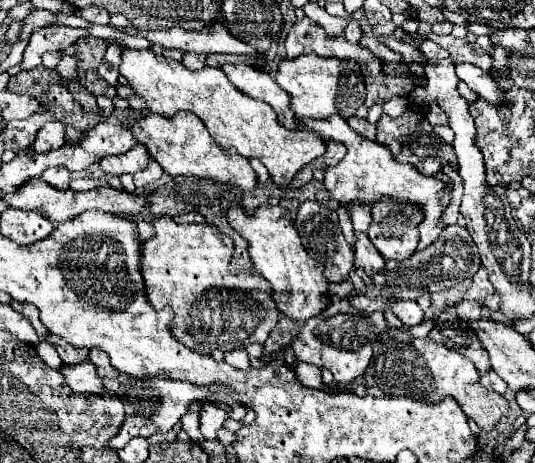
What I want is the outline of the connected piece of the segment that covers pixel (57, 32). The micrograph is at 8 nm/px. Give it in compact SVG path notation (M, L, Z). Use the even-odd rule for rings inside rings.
M44 27L32 33L30 43L24 51L22 69L34 69L42 63L42 55L46 51L62 51L74 45L80 37L88 37L88 29L72 27Z

